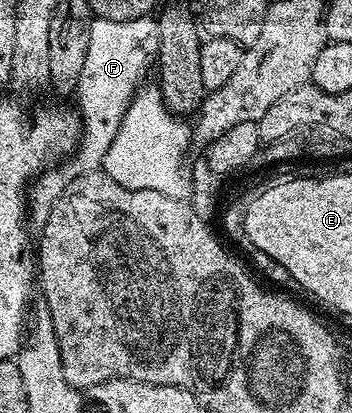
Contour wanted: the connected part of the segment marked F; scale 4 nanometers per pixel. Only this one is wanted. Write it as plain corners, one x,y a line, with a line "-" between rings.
152,16
130,21
99,17
91,23
87,56
75,94
75,108
81,118
81,140
75,152
62,160
65,161
62,165
54,164
46,168
30,184
27,190
27,217
34,230
40,231
45,226
47,215
51,215
51,207
55,207
55,199
63,195
63,187
67,187
71,179
84,173
96,173
104,166
107,147
111,147
127,107
146,80
144,77
154,68
158,51
159,27

